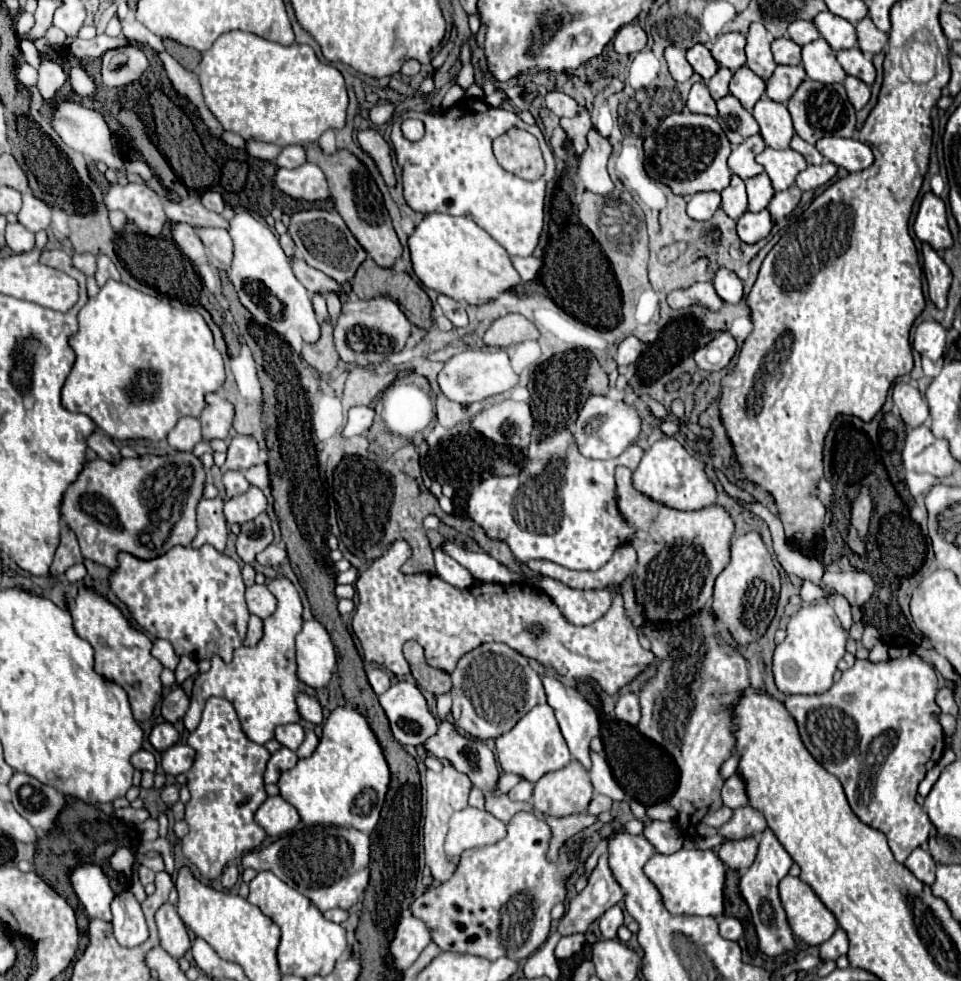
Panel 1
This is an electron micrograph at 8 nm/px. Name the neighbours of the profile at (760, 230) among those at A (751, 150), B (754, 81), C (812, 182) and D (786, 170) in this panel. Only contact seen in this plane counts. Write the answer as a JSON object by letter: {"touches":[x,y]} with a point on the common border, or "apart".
{"A":"apart","B":"apart","C":"apart","D":"apart"}

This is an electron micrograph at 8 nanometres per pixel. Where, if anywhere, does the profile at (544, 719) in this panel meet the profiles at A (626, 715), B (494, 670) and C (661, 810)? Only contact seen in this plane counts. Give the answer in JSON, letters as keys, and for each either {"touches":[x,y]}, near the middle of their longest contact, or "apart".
{"A":"apart","B":{"touches":[517,721]},"C":"apart"}

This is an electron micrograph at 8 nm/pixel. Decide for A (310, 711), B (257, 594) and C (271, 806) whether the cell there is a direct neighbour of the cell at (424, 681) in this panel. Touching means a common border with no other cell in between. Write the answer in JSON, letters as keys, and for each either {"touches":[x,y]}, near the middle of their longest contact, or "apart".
{"A":"apart","B":"apart","C":"apart"}

